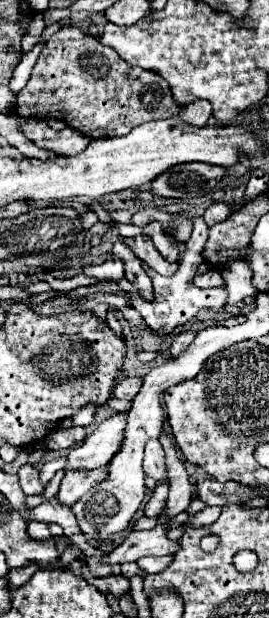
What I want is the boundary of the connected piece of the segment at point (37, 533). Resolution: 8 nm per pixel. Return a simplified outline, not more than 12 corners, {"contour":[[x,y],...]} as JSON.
{"contour":[[29,521],[29,535],[35,541],[51,539],[49,527],[41,521]]}

